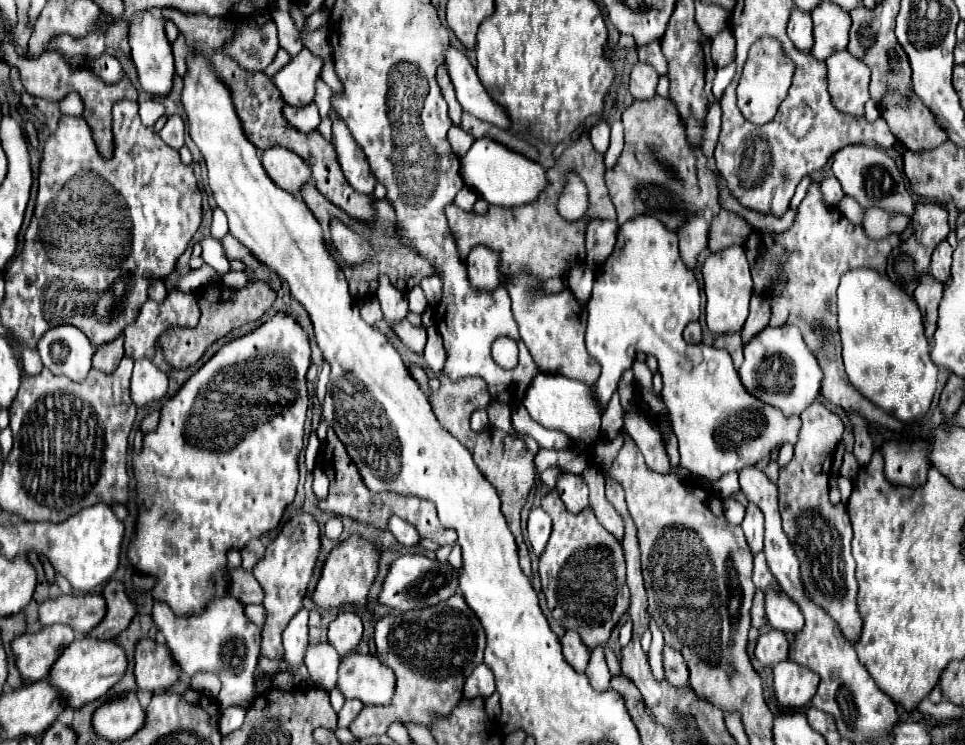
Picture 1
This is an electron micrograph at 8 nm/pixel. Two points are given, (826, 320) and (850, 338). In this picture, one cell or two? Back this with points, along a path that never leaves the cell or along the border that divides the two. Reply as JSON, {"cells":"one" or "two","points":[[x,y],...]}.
{"cells":"two","points":[[850,271],[842,276],[836,292],[837,323],[842,345],[841,355],[847,377],[861,392]]}

